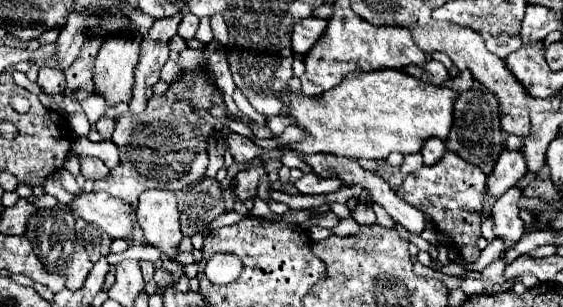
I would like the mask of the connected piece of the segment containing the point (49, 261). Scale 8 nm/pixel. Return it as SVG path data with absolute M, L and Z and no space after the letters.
M57 205L53 209L37 209L29 219L27 219L27 229L25 237L31 241L35 255L39 261L45 265L45 269L53 275L65 277L65 287L71 291L81 289L85 283L85 277L89 275L89 269L93 263L89 261L87 251L77 243L75 237L75 217L65 209L65 205Z

